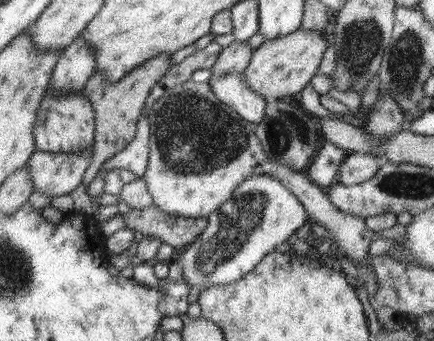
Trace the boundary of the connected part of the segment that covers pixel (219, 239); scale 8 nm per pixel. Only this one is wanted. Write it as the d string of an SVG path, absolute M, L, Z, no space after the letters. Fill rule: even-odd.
M257 174L251 176L247 180L244 180L231 195L229 200L226 200L221 206L214 210L208 216L208 225L205 227L205 230L195 239L190 245L188 245L185 253L180 256L179 263L181 265L183 271L183 278L187 283L190 284L190 288L192 286L201 286L201 291L204 290L206 286L211 285L226 285L239 280L242 276L245 276L248 272L251 272L257 264L261 263L263 260L263 256L266 256L268 253L274 252L275 248L279 246L279 244L283 244L283 242L287 241L292 234L295 234L298 228L301 228L305 223L310 222L309 216L304 209L304 206L299 202L299 199L292 193L289 192L288 188L285 188L283 184L281 184L276 178L270 176L270 174Z

